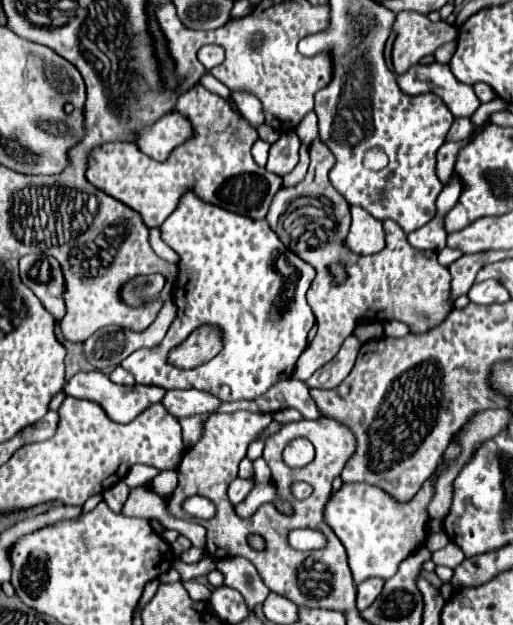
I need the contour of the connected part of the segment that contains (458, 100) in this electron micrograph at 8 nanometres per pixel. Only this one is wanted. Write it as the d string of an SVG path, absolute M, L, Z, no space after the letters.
M417 64L415 68L409 68L405 74L397 76L397 84L409 96L435 92L443 98L453 116L473 116L473 112L479 108L479 98L475 96L473 88L469 84L461 84L453 76L449 64Z

